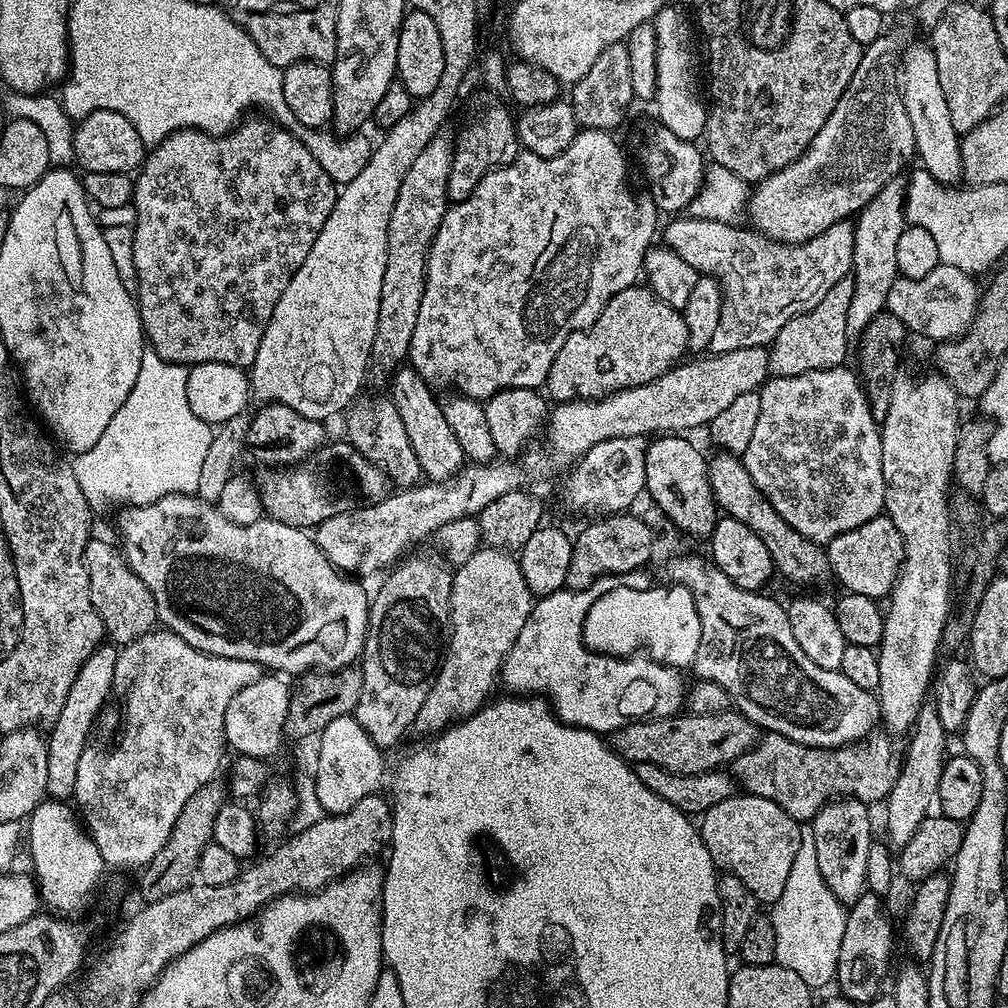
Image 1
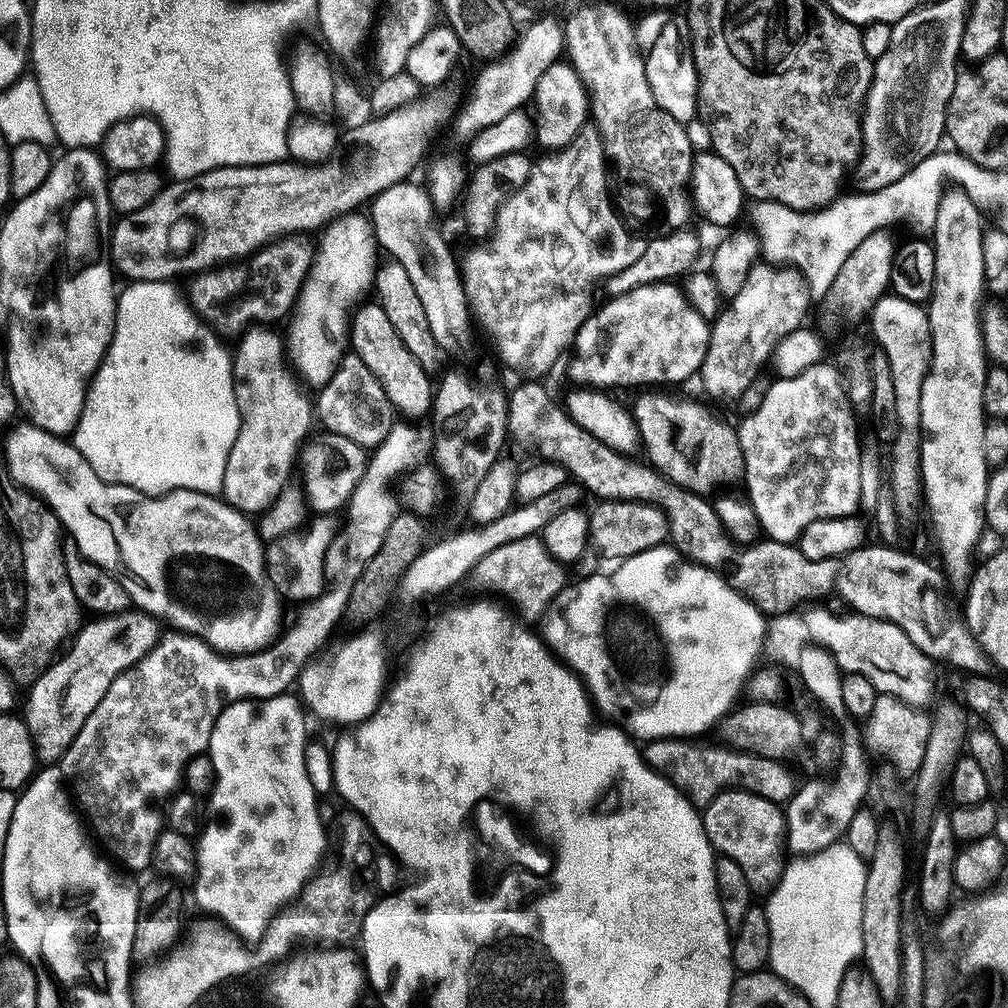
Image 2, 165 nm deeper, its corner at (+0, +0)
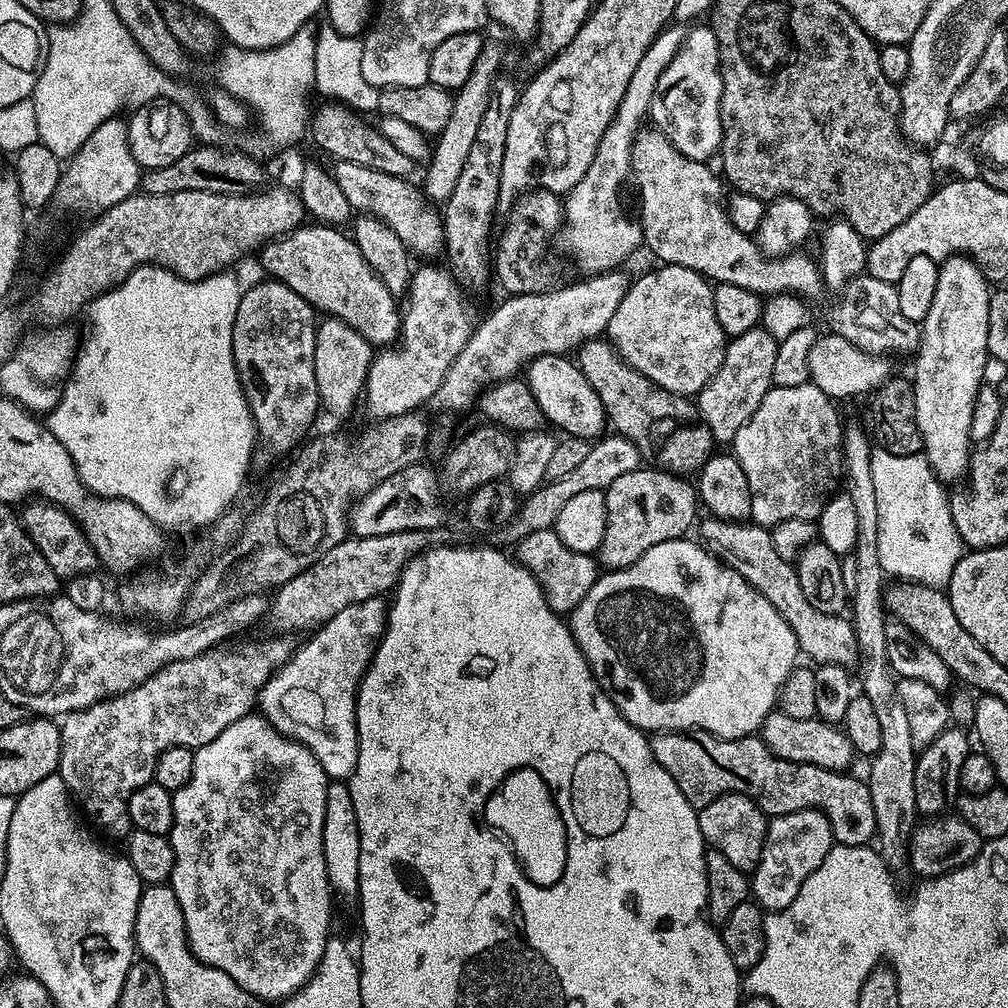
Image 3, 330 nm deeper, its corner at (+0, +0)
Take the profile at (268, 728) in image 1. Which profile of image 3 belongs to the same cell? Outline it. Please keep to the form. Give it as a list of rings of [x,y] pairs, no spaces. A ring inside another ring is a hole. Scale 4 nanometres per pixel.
[[[249,714],[243,716],[238,722],[226,726],[226,730],[222,730],[222,734],[218,734],[218,738],[214,738],[214,742],[206,742],[201,748],[195,749],[194,770],[190,776],[190,782],[186,782],[186,786],[182,786],[179,790],[172,793],[172,831],[170,833],[170,839],[172,841],[172,849],[176,855],[176,864],[172,868],[170,886],[178,898],[180,909],[184,915],[184,931],[188,937],[188,946],[192,949],[192,953],[194,953],[203,964],[209,964],[212,968],[217,968],[226,974],[230,974],[230,978],[234,978],[234,982],[238,982],[238,986],[242,990],[246,990],[251,996],[256,997],[257,1000],[265,1002],[277,1000],[277,1002],[283,1002],[287,1000],[288,997],[293,996],[314,974],[314,970],[322,958],[322,950],[330,938],[328,927],[332,924],[332,900],[334,901],[334,893],[328,882],[326,862],[322,858],[322,822],[324,821],[324,811],[326,810],[326,790],[328,789],[329,783],[328,776],[322,770],[322,766],[316,761],[314,754],[305,744],[300,743],[300,741],[295,738],[289,738],[285,733],[279,732],[277,728],[272,727],[263,716],[259,714]]]

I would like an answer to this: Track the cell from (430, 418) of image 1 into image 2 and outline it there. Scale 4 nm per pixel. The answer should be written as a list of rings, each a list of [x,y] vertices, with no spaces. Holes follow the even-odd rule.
[[[376,302],[363,303],[354,314],[350,322],[350,348],[360,361],[378,378],[386,398],[392,404],[397,413],[400,412],[409,421],[416,422],[419,416],[427,417],[432,411],[432,397],[434,395],[434,384],[430,374],[406,350],[406,342],[398,338],[398,330],[390,326],[390,318],[386,318],[386,310]]]

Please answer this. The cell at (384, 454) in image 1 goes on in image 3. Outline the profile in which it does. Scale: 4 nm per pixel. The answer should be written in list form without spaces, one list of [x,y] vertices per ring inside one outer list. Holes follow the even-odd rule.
[[[324,318],[321,324],[315,325],[316,329],[316,349],[314,350],[314,374],[316,375],[316,385],[320,395],[320,403],[325,409],[329,408],[336,416],[344,416],[352,407],[357,407],[364,391],[364,379],[368,376],[368,365],[372,362],[374,355],[373,345],[368,343],[358,330],[351,328],[346,322],[335,318]]]

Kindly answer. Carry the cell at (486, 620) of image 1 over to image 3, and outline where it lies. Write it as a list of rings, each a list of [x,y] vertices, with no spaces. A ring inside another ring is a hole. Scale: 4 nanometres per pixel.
[[[552,528],[527,533],[515,545],[514,556],[536,577],[549,606],[557,614],[571,614],[578,602],[582,602],[582,598],[590,594],[590,586],[594,586],[598,575],[597,561],[587,552],[570,550]]]

